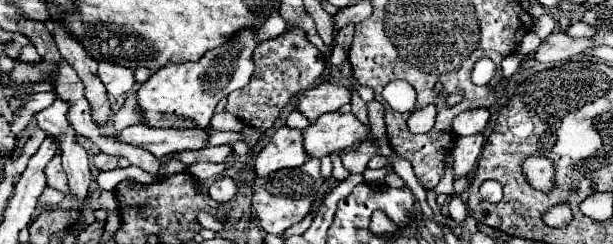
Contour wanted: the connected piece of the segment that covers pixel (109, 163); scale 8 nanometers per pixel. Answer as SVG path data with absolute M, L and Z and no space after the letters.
M97 153L93 157L93 163L99 171L109 171L109 169L115 169L117 167L117 157L113 155L105 155L105 153Z

